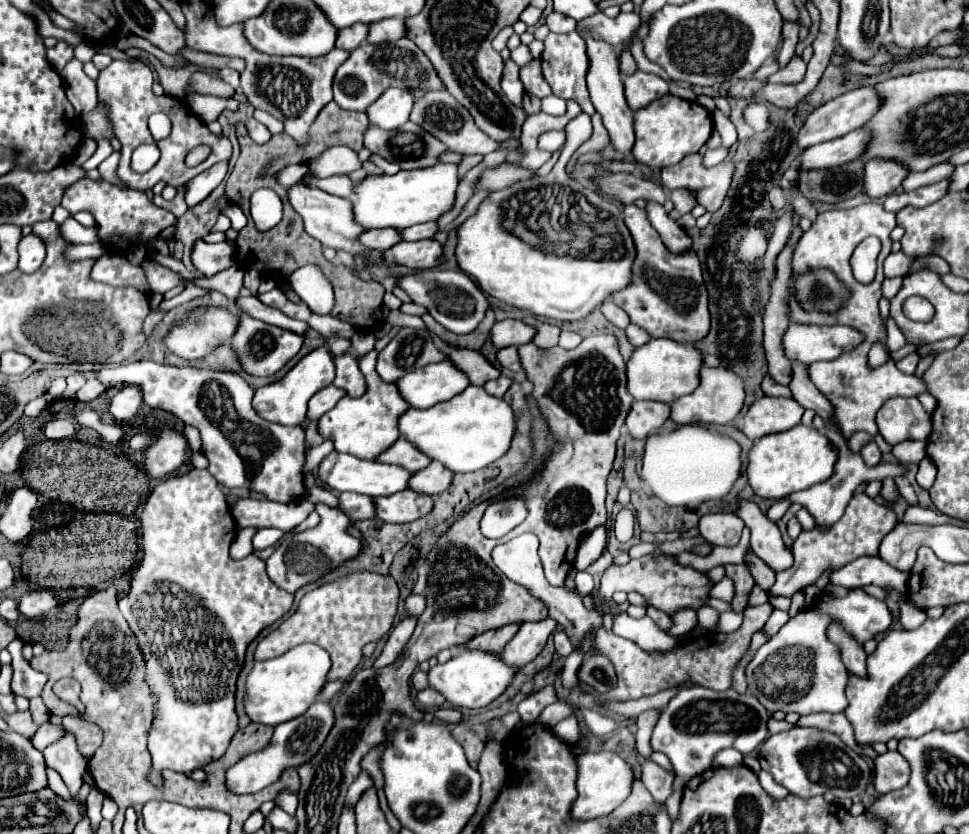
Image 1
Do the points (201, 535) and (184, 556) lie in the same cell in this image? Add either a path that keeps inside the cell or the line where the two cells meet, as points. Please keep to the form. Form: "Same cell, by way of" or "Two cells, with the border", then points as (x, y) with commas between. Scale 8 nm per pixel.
Same cell, by way of (189, 544)

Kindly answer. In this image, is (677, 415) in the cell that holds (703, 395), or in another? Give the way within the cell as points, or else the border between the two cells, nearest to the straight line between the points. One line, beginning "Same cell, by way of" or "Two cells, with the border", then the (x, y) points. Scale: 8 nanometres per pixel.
Same cell, by way of (690, 405)

